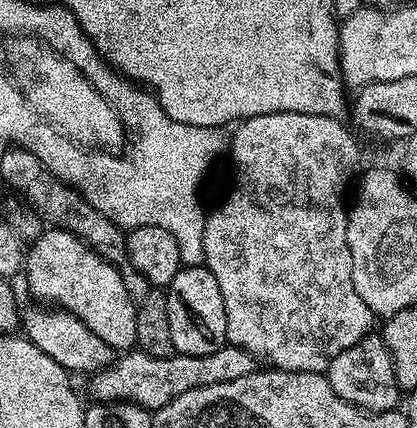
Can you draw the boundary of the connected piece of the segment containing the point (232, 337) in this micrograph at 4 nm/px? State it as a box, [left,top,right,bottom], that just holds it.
[204,112,374,373]

